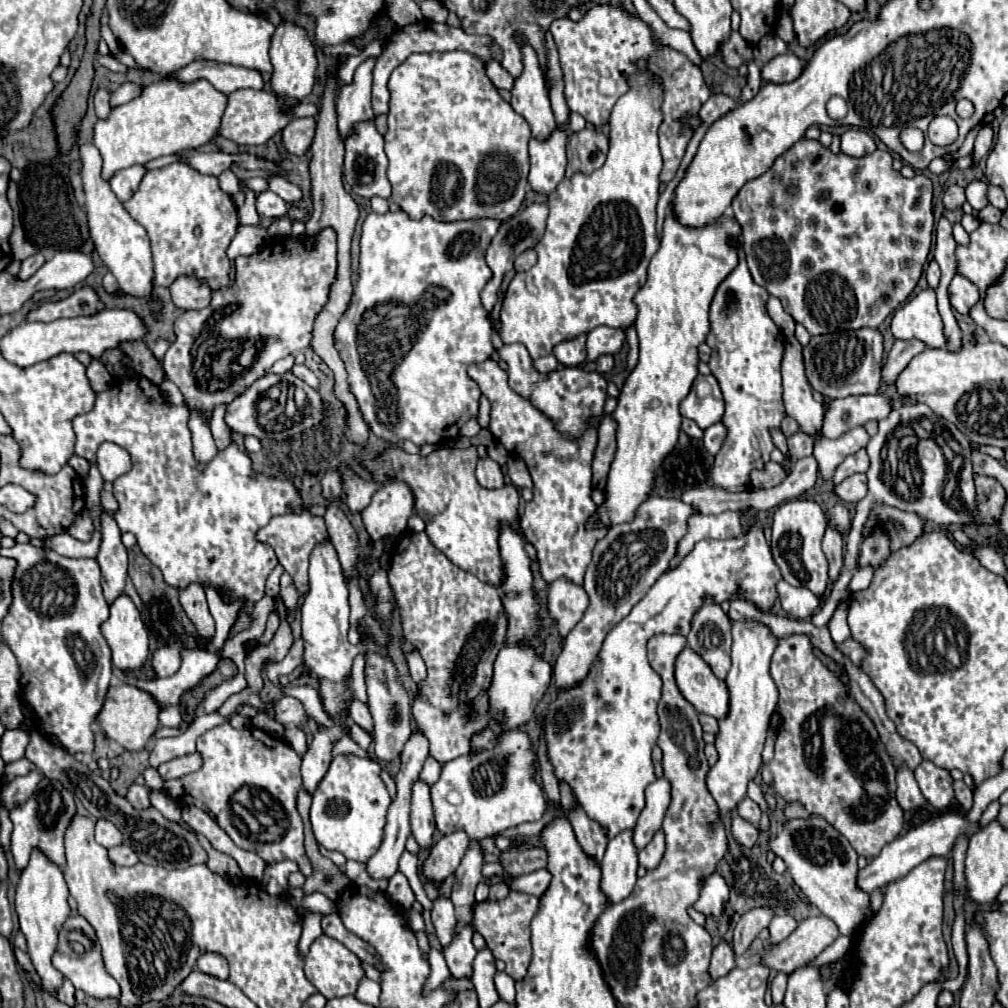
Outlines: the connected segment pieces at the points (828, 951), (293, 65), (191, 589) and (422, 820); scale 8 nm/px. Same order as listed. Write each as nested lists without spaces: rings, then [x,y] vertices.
[[[840,935],[815,960],[811,961],[810,965],[819,968],[824,964],[841,960],[851,944],[852,940],[848,936]]]
[[[283,18],[277,24],[275,34],[271,38],[269,56],[271,56],[271,64],[273,64],[271,86],[279,96],[283,96],[285,104],[297,104],[301,98],[305,98],[313,90],[315,72],[317,72],[317,54],[315,54],[315,46],[309,40],[305,28]]]
[[[191,582],[189,586],[185,586],[185,590],[181,590],[181,606],[203,638],[211,638],[215,634],[215,622],[209,614],[205,592],[201,584]]]
[[[421,778],[413,784],[411,790],[411,830],[421,848],[429,848],[431,836],[435,832],[433,804],[429,798],[429,784]]]

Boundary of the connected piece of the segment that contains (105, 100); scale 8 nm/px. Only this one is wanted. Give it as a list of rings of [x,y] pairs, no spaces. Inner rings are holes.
[[[99,88],[95,92],[95,112],[99,118],[107,118],[111,114],[111,106],[109,106],[109,92],[105,88]]]

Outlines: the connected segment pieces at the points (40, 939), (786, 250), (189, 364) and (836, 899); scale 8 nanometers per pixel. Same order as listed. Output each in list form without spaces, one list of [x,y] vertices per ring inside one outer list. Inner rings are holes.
[[[33,850],[29,864],[25,866],[25,870],[21,870],[21,876],[19,876],[17,894],[15,894],[15,910],[19,916],[21,932],[27,938],[29,956],[33,960],[33,966],[41,976],[43,988],[49,992],[53,992],[63,982],[63,974],[53,968],[51,956],[57,946],[57,932],[61,930],[63,922],[67,920],[67,916],[71,912],[67,898],[69,898],[69,890],[67,890],[61,868],[53,866],[53,862],[49,862],[49,858],[45,858],[45,854],[41,854],[41,850]]]
[[[801,138],[795,146],[791,146],[783,156],[775,160],[775,164],[761,176],[749,180],[733,200],[733,216],[741,222],[741,240],[743,250],[747,254],[747,266],[751,270],[753,280],[763,286],[771,296],[777,296],[787,314],[793,316],[795,322],[803,324],[809,334],[829,334],[839,330],[859,330],[859,328],[877,328],[899,304],[907,300],[907,296],[917,286],[923,266],[927,262],[931,240],[933,240],[933,208],[931,208],[931,180],[923,174],[913,178],[903,178],[901,172],[893,170],[891,154],[885,150],[875,150],[863,158],[851,158],[841,152],[831,152],[831,148],[823,146],[819,140]]]
[[[317,230],[317,234],[307,236],[287,236],[269,240],[265,248],[261,248],[255,254],[249,256],[237,256],[235,258],[235,280],[231,286],[225,286],[221,290],[213,292],[211,304],[203,310],[195,312],[183,312],[175,320],[175,342],[169,346],[163,368],[165,374],[175,386],[181,390],[185,398],[185,406],[189,410],[189,430],[193,436],[193,454],[197,458],[197,466],[205,466],[205,462],[211,462],[215,450],[215,442],[209,430],[207,414],[213,412],[219,404],[229,404],[233,398],[241,396],[243,390],[247,390],[255,380],[267,374],[267,370],[281,358],[289,354],[297,354],[299,350],[309,348],[309,342],[313,338],[313,322],[317,314],[325,308],[325,302],[329,300],[331,286],[337,280],[337,234],[333,230]],[[225,308],[231,308],[229,314],[225,314]],[[239,342],[241,350],[243,344],[253,344],[255,358],[253,362],[239,360],[235,354],[235,344]]]
[[[811,814],[809,818],[787,820],[777,832],[777,836],[769,838],[767,846],[775,856],[785,860],[789,876],[809,898],[809,902],[817,906],[819,912],[829,916],[837,924],[841,934],[849,934],[853,938],[857,926],[865,918],[869,906],[869,894],[857,890],[855,886],[855,878],[859,870],[857,852],[853,850],[849,840],[833,826],[829,826],[825,818]]]

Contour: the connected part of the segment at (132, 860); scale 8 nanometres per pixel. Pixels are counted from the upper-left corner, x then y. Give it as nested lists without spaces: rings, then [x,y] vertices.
[[[113,846],[107,852],[109,852],[109,860],[113,864],[119,864],[119,866],[133,866],[139,862],[137,854],[127,846]]]

